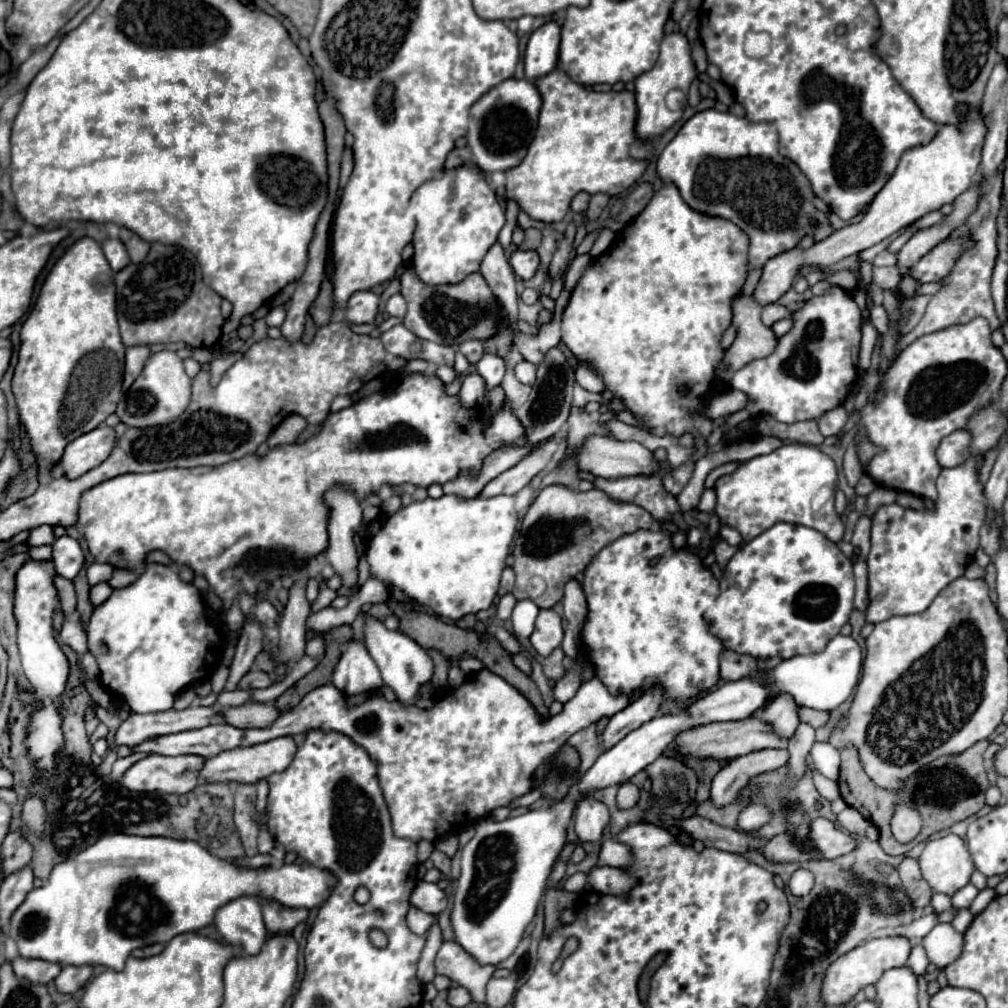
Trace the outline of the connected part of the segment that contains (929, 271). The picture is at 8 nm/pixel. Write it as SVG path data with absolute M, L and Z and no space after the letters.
M962 239L956 241L942 241L938 243L930 253L926 253L914 267L908 269L908 275L914 277L918 283L938 283L942 277L946 277L958 259L958 255L964 251L964 247L970 243L964 243Z

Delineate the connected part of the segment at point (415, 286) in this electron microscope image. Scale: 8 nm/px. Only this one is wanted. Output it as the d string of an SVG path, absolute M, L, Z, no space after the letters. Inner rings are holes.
M408 267L400 275L400 285L400 293L408 301L404 325L420 339L456 347L468 339L488 339L498 329L498 323L502 319L500 305L480 273L472 273L456 285L430 287L414 275L412 267Z

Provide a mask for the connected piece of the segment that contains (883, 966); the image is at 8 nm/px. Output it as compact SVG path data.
M880 937L880 939L872 939L864 945L858 945L856 949L842 955L840 959L836 959L828 967L826 977L824 977L824 985L822 985L824 1003L826 1005L844 1005L844 1003L848 1003L860 989L864 989L866 985L876 983L884 971L906 965L906 959L908 959L910 951L912 951L912 945L906 937Z

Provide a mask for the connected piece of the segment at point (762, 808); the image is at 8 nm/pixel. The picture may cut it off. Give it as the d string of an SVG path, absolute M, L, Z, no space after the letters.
M752 803L748 805L740 817L738 817L738 827L746 833L754 833L758 831L760 827L764 827L766 823L770 823L772 819L772 811L766 807L766 805L760 805L760 803Z

